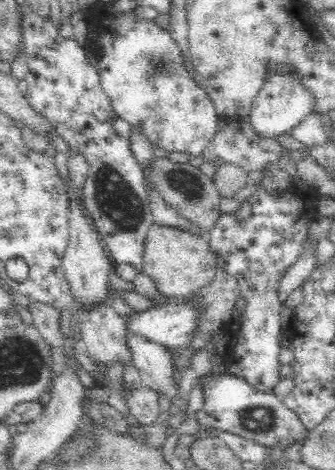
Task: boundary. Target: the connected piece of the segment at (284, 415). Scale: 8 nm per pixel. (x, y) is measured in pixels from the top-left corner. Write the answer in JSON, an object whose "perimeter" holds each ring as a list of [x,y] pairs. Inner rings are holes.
{"perimeter":[[[226,372],[206,379],[202,387],[204,403],[196,413],[199,424],[210,425],[229,431],[242,438],[250,439],[264,447],[290,448],[296,443],[302,445],[310,437],[310,430],[300,420],[296,410],[288,408],[278,394],[272,390],[258,391],[242,377]]]}

